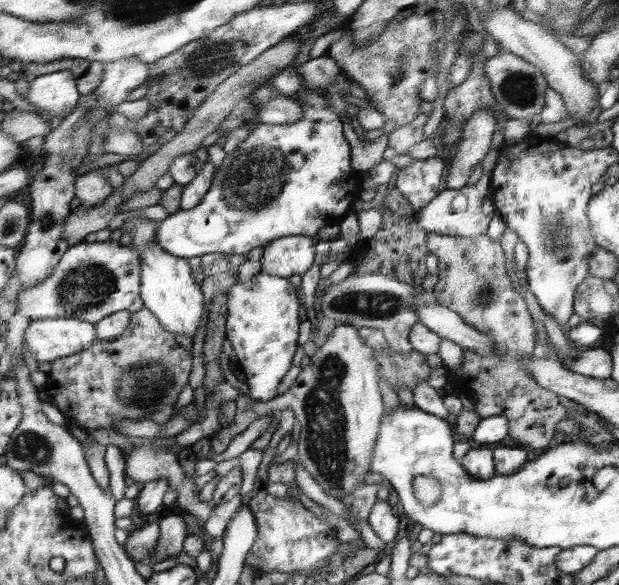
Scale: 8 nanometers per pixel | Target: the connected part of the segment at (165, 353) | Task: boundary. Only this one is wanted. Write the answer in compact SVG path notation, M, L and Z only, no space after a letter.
M144 307L131 313L126 330L114 340L97 339L91 348L75 355L59 358L52 364L46 384L42 390L48 394L47 402L56 406L66 417L71 428L88 430L110 429L117 420L144 420L165 406L172 407L178 400L178 394L188 384L188 375L192 368L192 355L176 343L174 335L164 328L158 317Z

